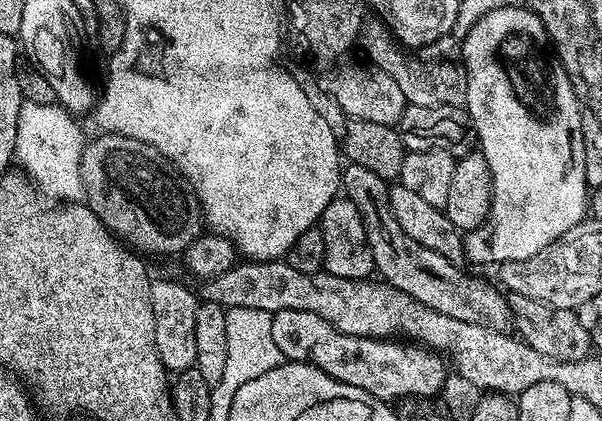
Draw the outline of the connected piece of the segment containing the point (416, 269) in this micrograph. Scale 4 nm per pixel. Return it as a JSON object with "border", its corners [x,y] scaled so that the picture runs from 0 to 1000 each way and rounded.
{"border":[[[645,501],[636,520],[623,525],[623,549],[606,551],[611,584],[630,577],[630,587],[616,591],[616,610],[625,651],[638,670],[689,705],[689,715],[729,743],[743,743],[743,753],[794,767],[802,777],[812,777],[817,786],[837,789],[847,774],[844,713],[817,670],[804,672],[799,663],[784,663],[782,656],[757,644],[752,637],[754,627],[738,606],[696,582],[696,572],[683,572],[683,563],[676,563],[676,553],[663,544],[650,504]]]}

